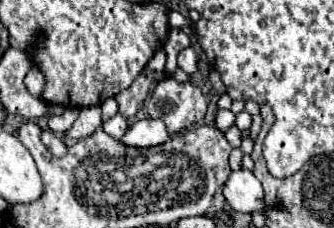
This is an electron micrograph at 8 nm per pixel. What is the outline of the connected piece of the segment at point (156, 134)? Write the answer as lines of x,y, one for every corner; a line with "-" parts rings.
142,119
126,131
122,143
130,147
154,147
166,143
168,137
170,133
162,119

